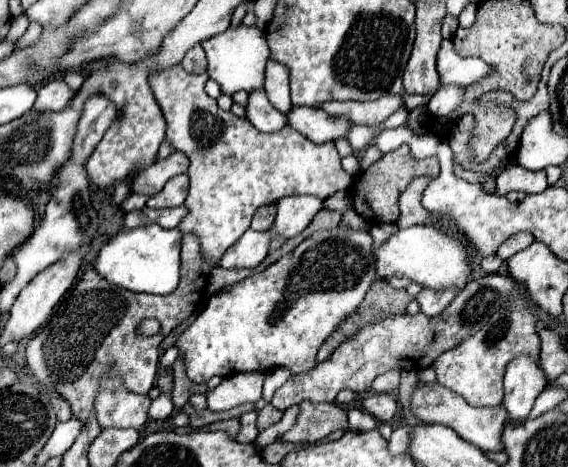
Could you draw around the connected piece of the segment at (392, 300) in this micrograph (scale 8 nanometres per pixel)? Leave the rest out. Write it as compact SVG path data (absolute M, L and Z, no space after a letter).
M373 280L373 286L367 290L365 300L359 304L359 308L347 320L343 320L323 342L323 346L317 352L317 362L323 362L325 358L329 358L329 354L345 338L361 330L361 326L381 322L381 318L387 318L393 314L405 314L405 308L409 302L411 302L411 296L405 290L397 290L385 280Z

